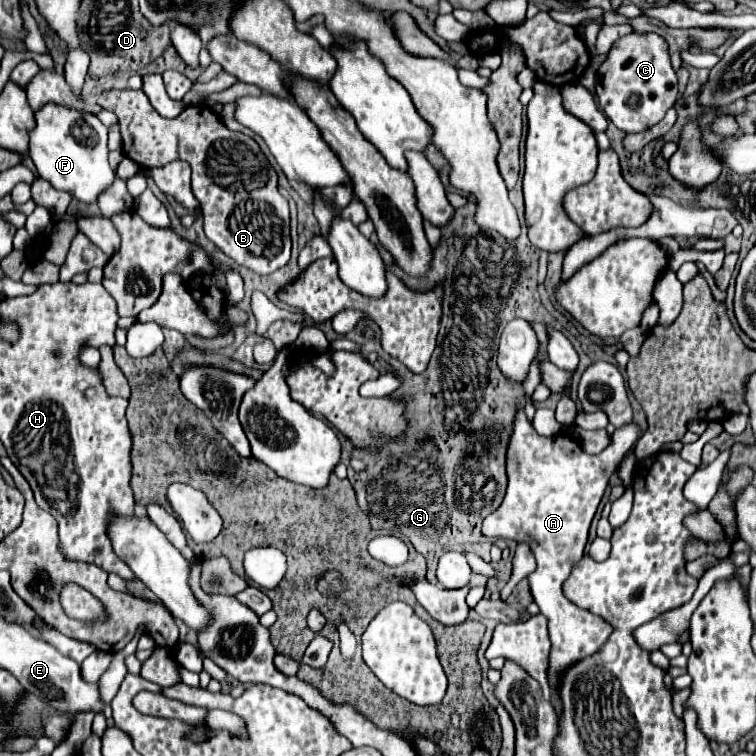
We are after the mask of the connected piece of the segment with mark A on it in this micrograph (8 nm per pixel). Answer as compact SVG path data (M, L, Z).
M519 410L515 418L513 436L507 450L507 476L509 486L503 504L483 520L483 534L495 538L511 538L515 542L527 542L537 558L537 570L527 578L533 598L541 608L541 614L549 620L551 636L551 654L549 654L549 686L551 702L561 718L561 698L559 688L563 674L601 650L607 638L613 632L613 626L603 618L573 606L563 596L563 582L571 572L573 562L583 556L591 520L597 512L601 496L607 488L609 476L613 474L617 462L625 452L639 440L641 426L629 422L615 430L613 442L609 448L597 456L585 454L577 442L565 436L539 436L533 426L527 422L525 412Z

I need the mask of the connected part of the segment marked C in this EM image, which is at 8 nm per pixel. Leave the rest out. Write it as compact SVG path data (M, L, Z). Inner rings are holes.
M627 34L619 38L597 72L595 94L605 116L625 134L637 134L661 122L677 100L677 76L661 38L655 34Z

